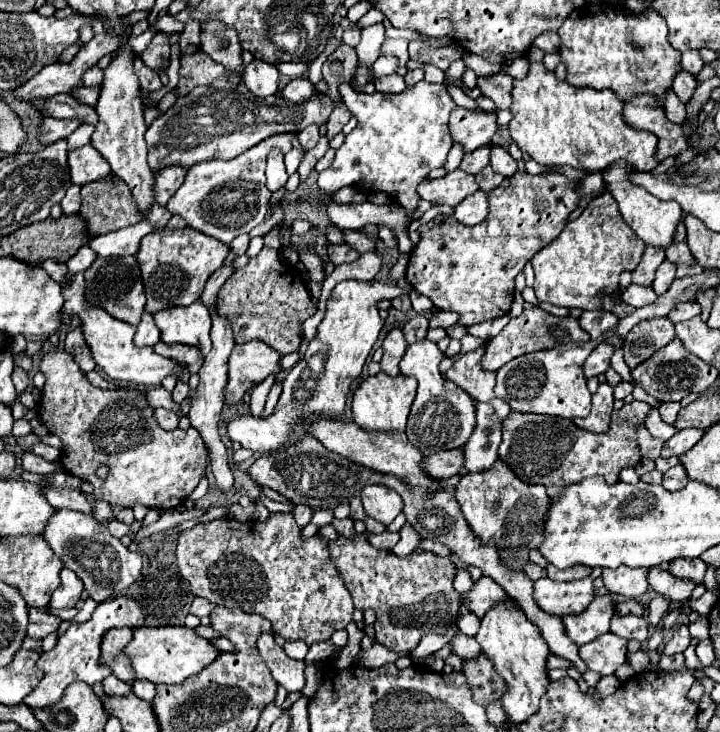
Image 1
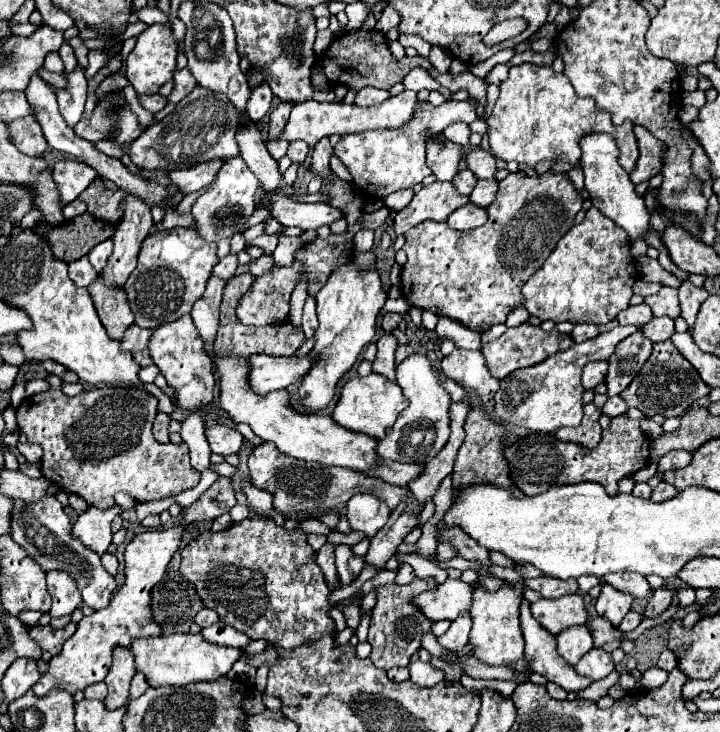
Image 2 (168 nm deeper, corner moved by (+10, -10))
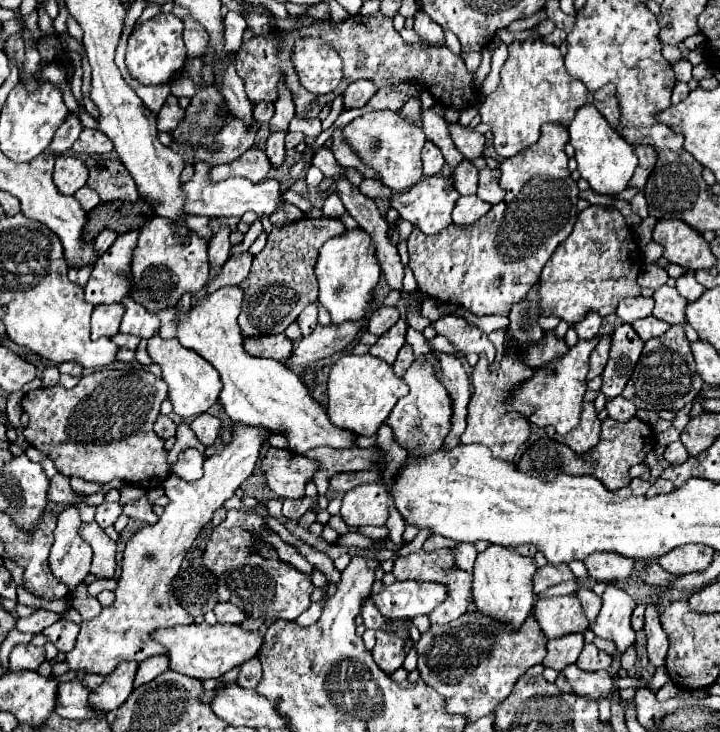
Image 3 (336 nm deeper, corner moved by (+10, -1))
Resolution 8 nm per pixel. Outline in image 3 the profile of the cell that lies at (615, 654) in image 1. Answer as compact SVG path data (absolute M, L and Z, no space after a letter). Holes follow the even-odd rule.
M587 643L577 659L577 667L583 671L599 671L599 669L609 669L611 665L611 657L607 653L603 653L601 649L597 649L593 643Z

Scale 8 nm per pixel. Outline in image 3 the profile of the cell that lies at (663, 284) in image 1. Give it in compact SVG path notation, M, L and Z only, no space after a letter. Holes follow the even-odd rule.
M663 285L653 293L655 299L655 309L653 309L653 317L671 323L671 325L685 325L685 307L687 307L687 299L679 295L679 291L675 287Z

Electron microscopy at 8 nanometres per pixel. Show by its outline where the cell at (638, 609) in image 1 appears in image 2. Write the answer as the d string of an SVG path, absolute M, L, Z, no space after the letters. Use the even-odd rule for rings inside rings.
M629 610L627 616L625 616L625 620L621 620L621 624L619 624L619 630L623 630L623 632L631 632L631 630L635 630L635 628L639 626L639 622L641 622L641 616L639 616L637 612Z

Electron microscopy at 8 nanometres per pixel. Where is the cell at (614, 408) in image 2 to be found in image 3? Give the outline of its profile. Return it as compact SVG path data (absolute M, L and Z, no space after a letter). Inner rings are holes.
M619 395L619 397L615 397L615 399L611 399L607 403L607 411L609 411L609 417L613 417L615 421L621 421L623 423L623 421L629 421L629 419L635 417L637 407L631 401L627 401L627 399L623 399Z

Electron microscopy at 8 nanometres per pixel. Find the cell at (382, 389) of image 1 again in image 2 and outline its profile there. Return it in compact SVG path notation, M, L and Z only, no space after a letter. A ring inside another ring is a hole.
M369 374L365 378L353 378L343 386L341 398L333 410L333 420L347 430L365 432L381 440L387 436L387 430L393 426L393 420L397 420L397 414L405 406L407 398L403 396L401 386L397 382L391 382L381 374Z

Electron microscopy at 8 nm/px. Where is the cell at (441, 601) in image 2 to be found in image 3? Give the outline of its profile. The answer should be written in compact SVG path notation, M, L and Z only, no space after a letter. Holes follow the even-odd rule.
M395 581L371 595L371 601L385 619L413 619L433 611L447 595L445 585L421 581Z

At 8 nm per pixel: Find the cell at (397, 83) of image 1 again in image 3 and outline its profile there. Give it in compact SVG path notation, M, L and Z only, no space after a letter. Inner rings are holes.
M367 79L353 81L343 93L343 107L345 109L363 107L375 93L377 93L377 87L373 87L373 83L369 83Z

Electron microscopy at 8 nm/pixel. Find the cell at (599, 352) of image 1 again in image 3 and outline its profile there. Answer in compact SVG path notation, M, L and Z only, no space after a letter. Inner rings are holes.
M601 335L597 347L591 353L591 369L589 369L587 379L593 379L593 377L603 373L603 367L605 367L607 357L609 357L609 345L611 345L611 337L609 335Z

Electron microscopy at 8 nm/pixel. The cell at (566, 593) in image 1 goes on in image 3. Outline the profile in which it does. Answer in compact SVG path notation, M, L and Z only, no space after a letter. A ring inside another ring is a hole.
M573 595L565 597L541 597L533 605L533 615L537 617L547 639L557 639L569 633L585 633L589 621Z

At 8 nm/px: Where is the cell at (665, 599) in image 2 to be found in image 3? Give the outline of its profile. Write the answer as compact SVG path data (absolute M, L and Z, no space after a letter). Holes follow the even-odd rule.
M647 605L643 631L647 633L647 657L649 657L651 665L661 667L665 663L665 655L667 655L667 649L669 649L669 637L659 623L657 605Z

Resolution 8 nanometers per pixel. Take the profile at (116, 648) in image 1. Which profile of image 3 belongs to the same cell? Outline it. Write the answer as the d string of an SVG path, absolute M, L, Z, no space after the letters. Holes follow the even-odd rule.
M125 661L113 673L105 677L105 681L89 693L89 707L97 711L115 711L119 709L129 693L133 691L133 677L137 671L137 663Z

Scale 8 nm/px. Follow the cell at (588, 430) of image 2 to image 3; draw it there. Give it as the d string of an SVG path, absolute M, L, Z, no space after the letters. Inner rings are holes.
M583 403L581 421L579 421L579 425L573 431L569 431L567 435L557 435L557 431L553 427L547 427L545 431L547 431L547 435L551 439L555 439L559 443L565 443L575 453L585 453L585 451L593 449L599 443L601 421L597 417L597 411L595 411L593 403Z

